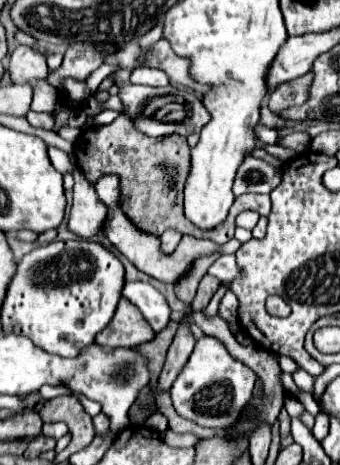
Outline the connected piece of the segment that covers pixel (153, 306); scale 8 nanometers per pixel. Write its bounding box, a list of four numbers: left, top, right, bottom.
[122,281,170,333]

